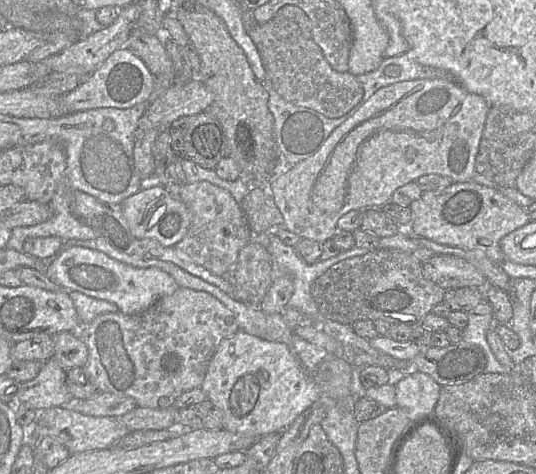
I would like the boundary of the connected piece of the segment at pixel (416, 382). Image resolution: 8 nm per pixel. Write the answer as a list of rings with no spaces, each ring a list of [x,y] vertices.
[[[423,372],[406,374],[396,385],[396,407],[402,409],[410,424],[433,417],[441,386]]]

